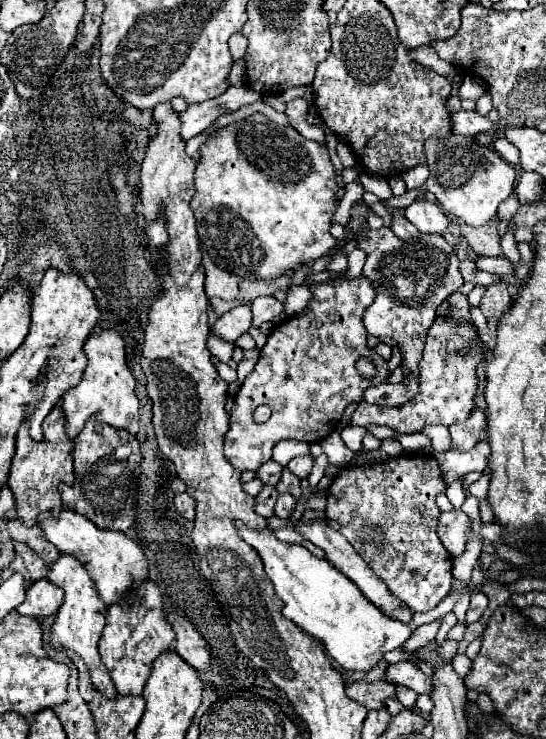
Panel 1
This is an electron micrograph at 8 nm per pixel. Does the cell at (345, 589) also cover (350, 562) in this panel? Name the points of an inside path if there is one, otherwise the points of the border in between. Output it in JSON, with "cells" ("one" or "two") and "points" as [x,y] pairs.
{"cells":"two","points":[[326,559],[349,580],[352,580],[359,587],[360,593],[363,593],[364,597],[368,598],[368,601],[373,602],[385,616],[392,618]]}

